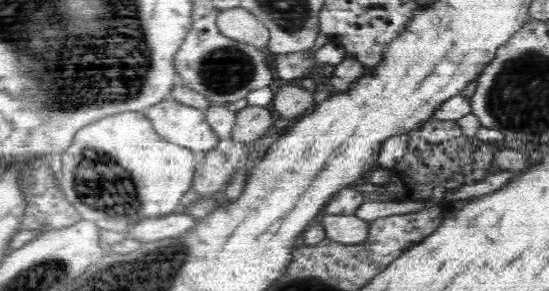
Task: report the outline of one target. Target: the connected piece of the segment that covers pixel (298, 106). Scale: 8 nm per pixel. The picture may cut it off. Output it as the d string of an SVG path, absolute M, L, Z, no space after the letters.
M297 85L281 87L273 98L273 109L284 119L295 119L313 105L314 93Z

